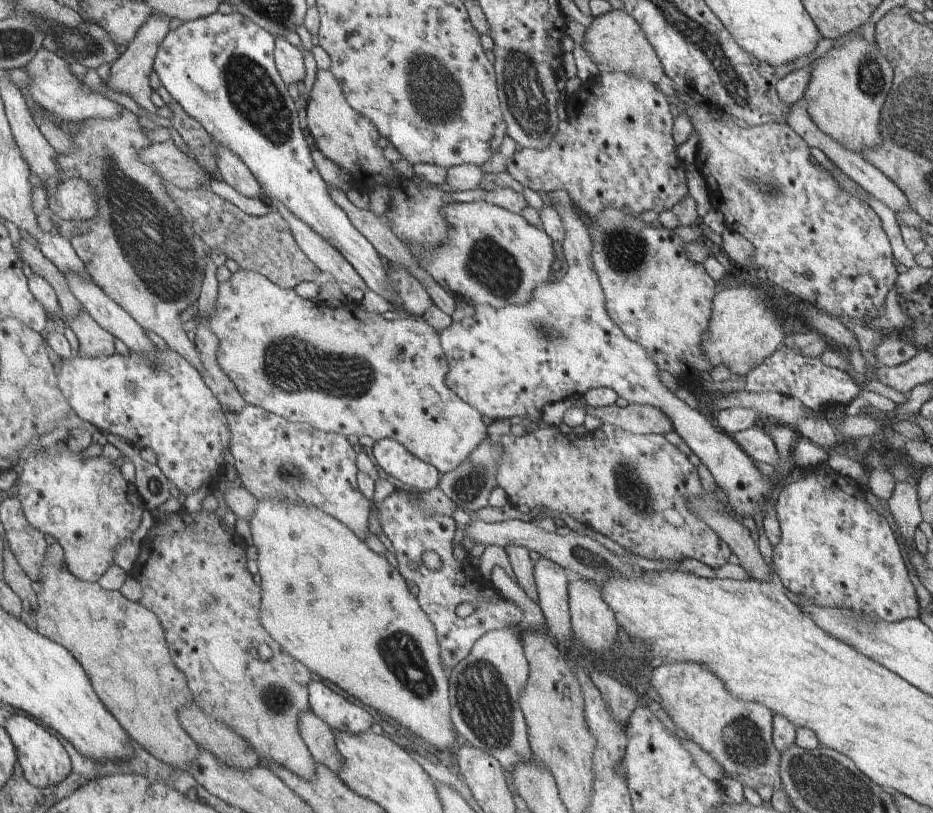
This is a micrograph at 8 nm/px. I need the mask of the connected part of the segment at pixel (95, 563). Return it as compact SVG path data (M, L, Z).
M59 441L50 450L39 449L26 464L19 469L17 478L18 498L24 508L26 520L45 536L53 536L56 543L65 551L65 564L72 574L82 581L98 583L109 569L113 568L115 548L127 538L132 538L140 526L144 508L139 492L128 490L120 468L102 455L97 458L84 458L81 453L72 454L70 445Z

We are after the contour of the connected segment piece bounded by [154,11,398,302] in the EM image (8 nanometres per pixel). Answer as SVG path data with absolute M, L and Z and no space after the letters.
M238 11L227 15L216 12L193 21L184 21L176 30L170 30L158 49L154 69L172 98L182 106L188 116L197 120L199 126L204 126L213 142L226 146L226 150L230 150L246 164L246 168L260 185L262 195L278 200L298 220L312 228L316 234L320 234L320 238L324 238L330 246L334 246L364 278L369 290L380 294L388 302L394 302L398 299L398 294L390 284L389 271L382 256L352 226L352 222L344 214L344 209L338 208L332 202L324 180L312 166L310 150L298 124L296 104L292 102L288 86L284 84L274 62L274 48L275 36L258 26L253 19L246 18Z

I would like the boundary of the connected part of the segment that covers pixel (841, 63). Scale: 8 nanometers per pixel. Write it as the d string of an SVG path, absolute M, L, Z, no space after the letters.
M860 36L816 59L803 94L803 103L812 122L850 152L862 154L864 150L878 148L882 142L882 134L878 132L879 112L886 102L888 86L893 84L891 64L889 56L884 56L876 45Z

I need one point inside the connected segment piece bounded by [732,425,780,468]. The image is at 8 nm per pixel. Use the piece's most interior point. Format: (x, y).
(758, 445)

